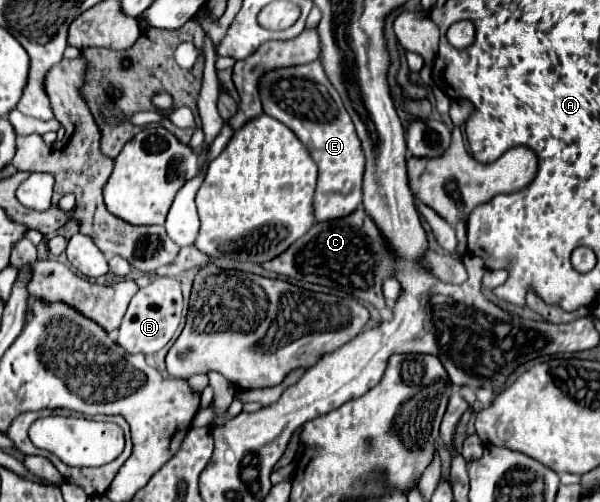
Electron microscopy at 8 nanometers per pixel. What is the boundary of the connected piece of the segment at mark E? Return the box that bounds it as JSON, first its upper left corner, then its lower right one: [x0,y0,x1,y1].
[259,62,365,222]

